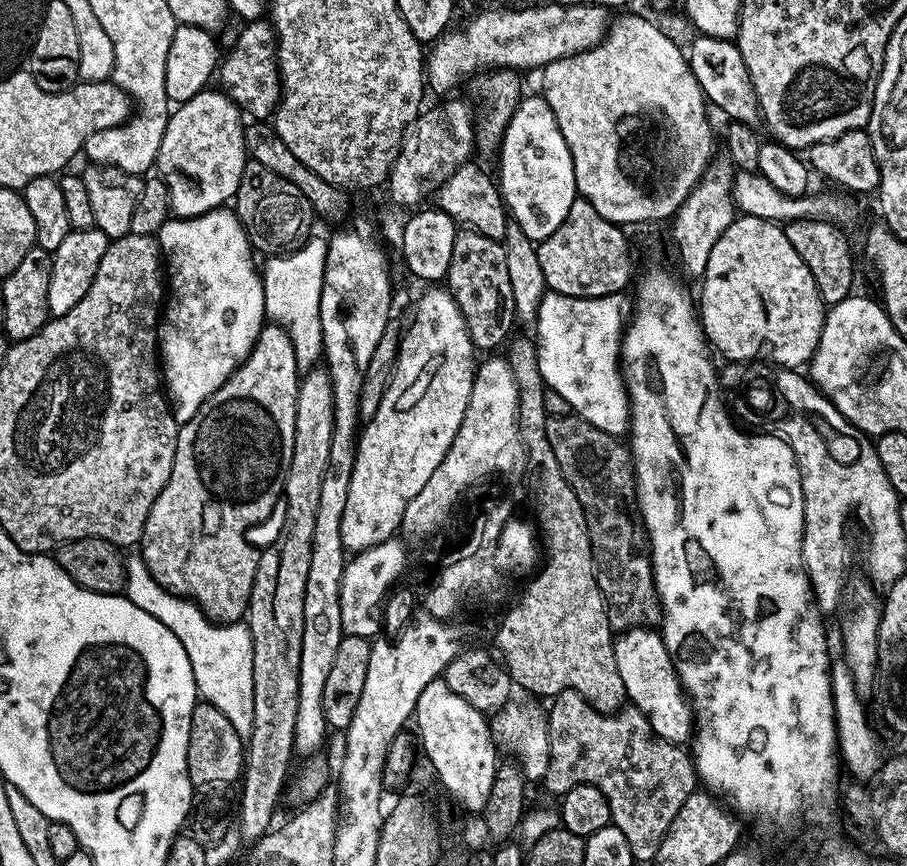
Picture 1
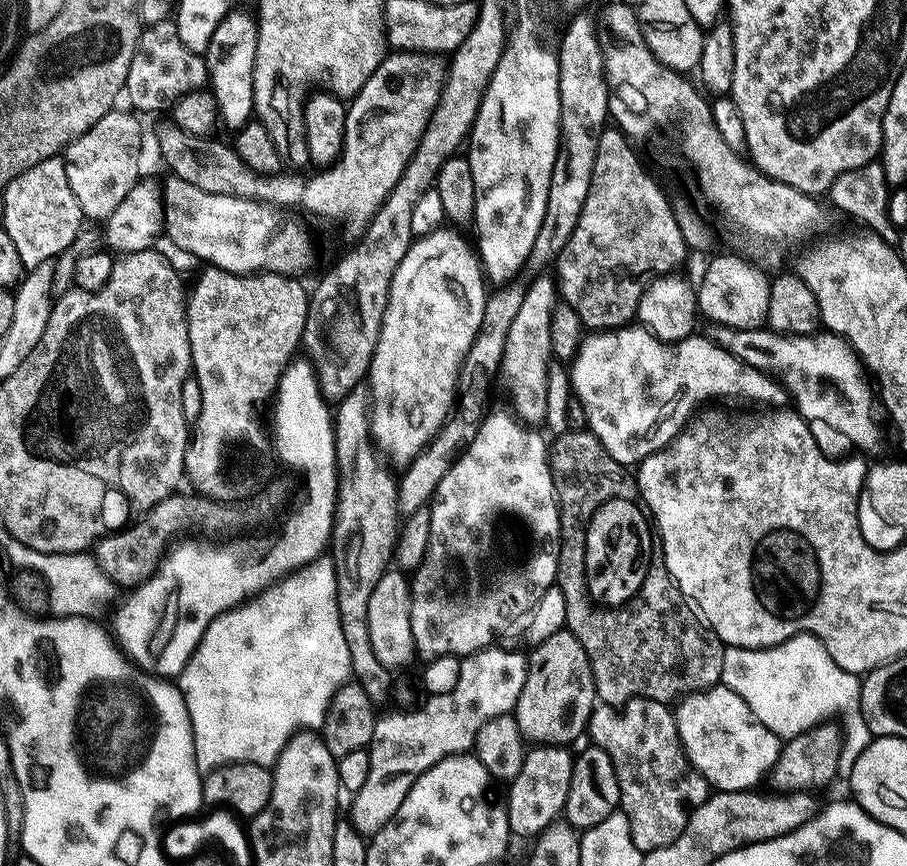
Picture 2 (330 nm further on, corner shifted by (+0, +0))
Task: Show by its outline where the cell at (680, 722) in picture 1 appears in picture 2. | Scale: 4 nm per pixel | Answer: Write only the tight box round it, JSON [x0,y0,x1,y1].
[674,686,781,792]

